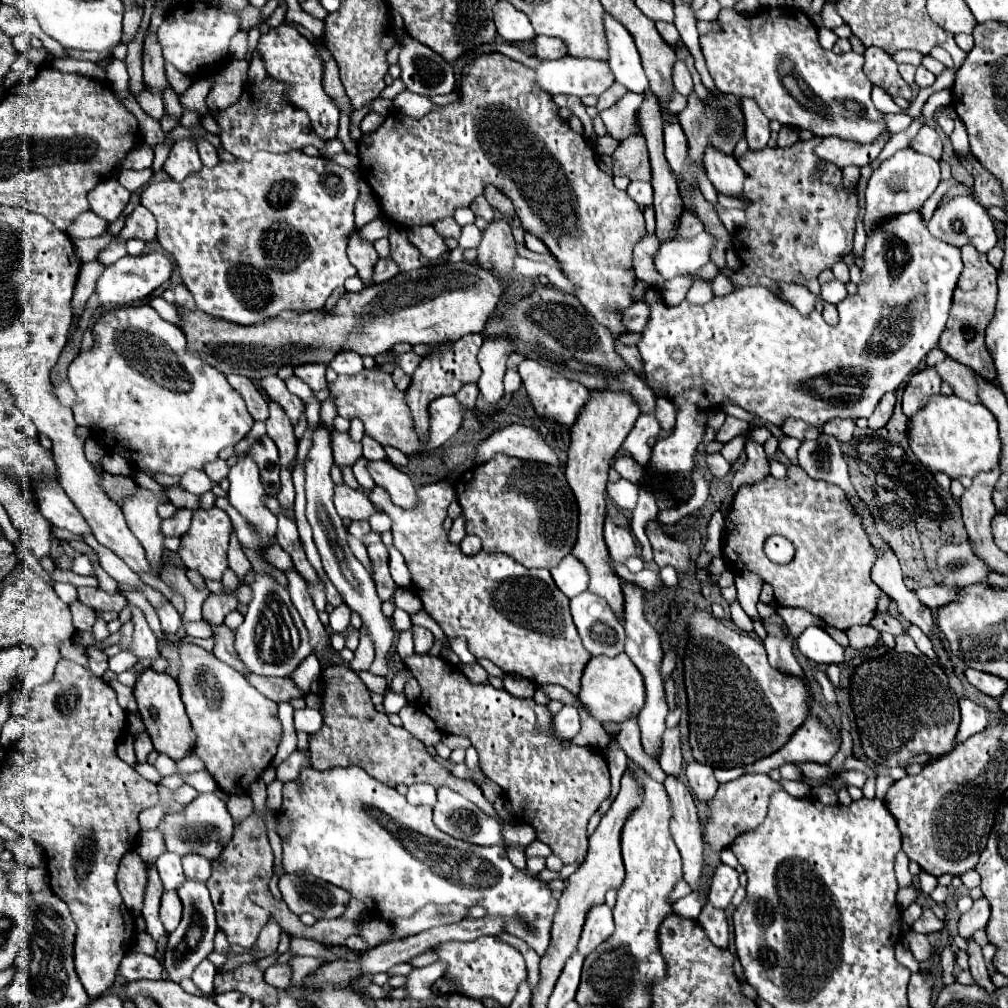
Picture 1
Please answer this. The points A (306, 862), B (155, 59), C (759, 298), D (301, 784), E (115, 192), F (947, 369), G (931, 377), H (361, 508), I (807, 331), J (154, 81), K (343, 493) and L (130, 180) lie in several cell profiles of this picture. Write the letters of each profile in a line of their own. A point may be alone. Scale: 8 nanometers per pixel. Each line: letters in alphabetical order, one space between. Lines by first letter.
A D
B J
C I
E
F
G
H K
L

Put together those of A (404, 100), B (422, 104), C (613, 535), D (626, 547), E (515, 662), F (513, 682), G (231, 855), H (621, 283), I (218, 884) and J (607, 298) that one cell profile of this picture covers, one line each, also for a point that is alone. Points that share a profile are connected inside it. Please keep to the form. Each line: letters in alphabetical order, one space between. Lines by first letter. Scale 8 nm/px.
A B
C D
E
F
G I
H J

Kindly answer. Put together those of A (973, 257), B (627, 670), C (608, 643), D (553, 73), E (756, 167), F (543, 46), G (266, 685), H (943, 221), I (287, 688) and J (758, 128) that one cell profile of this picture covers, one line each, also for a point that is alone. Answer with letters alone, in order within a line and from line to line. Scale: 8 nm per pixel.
A
B
C
D
E
F
G I
H
J

